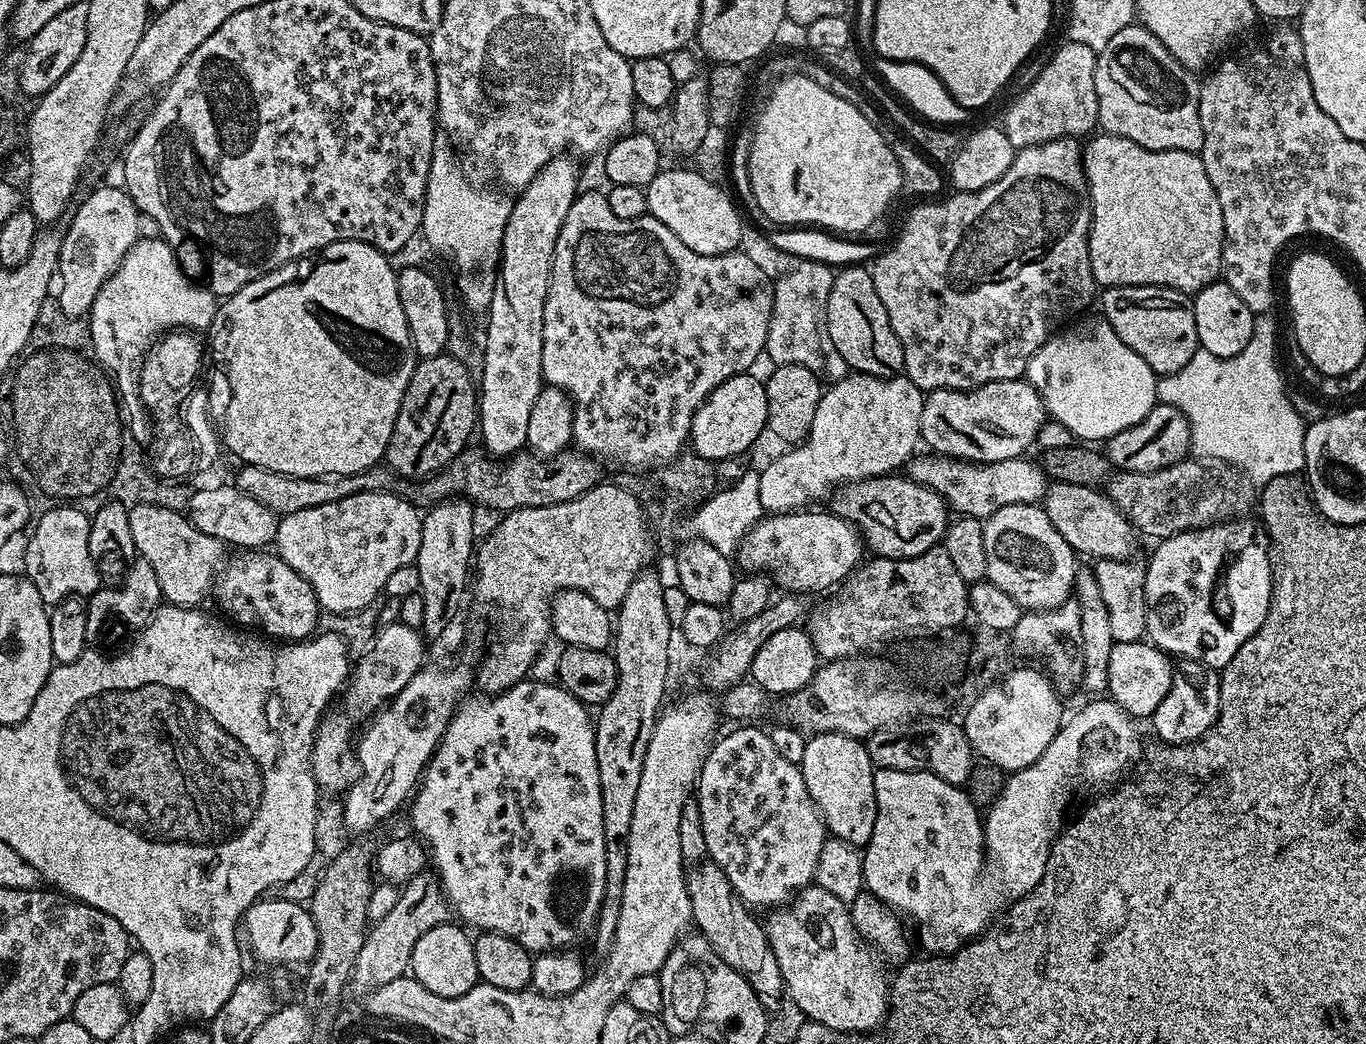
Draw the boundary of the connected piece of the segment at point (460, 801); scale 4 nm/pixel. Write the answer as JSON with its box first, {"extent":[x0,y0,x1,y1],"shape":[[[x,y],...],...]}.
{"extent":[410,678,607,954],"shape":[[[525,678],[516,685],[510,686],[504,693],[498,693],[496,695],[475,695],[476,696],[469,695],[467,698],[461,700],[460,707],[457,708],[452,719],[448,721],[448,725],[444,731],[444,737],[440,739],[440,745],[436,748],[436,753],[428,759],[428,765],[424,767],[419,785],[415,789],[414,795],[410,800],[410,808],[412,804],[413,828],[411,828],[411,831],[426,845],[431,867],[434,869],[435,875],[440,881],[440,887],[444,890],[444,897],[448,900],[449,909],[451,909],[455,915],[457,912],[457,914],[461,916],[459,919],[463,921],[465,925],[473,924],[473,926],[476,927],[476,930],[479,930],[480,932],[497,932],[503,936],[508,936],[514,942],[521,944],[526,951],[533,954],[555,952],[557,950],[567,949],[569,946],[576,946],[576,943],[578,943],[579,940],[586,939],[587,941],[589,937],[593,935],[593,931],[596,927],[596,920],[599,918],[599,908],[602,906],[603,902],[603,894],[606,890],[607,878],[606,834],[603,833],[602,786],[599,785],[599,768],[597,751],[595,749],[596,726],[593,713],[589,711],[581,700],[574,698],[574,694],[570,694],[565,688],[561,688],[559,683],[544,683],[531,678]]]}

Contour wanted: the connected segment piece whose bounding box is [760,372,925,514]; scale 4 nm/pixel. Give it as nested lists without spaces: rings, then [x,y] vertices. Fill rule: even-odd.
[[[864,372],[849,374],[843,380],[835,381],[831,386],[823,389],[820,401],[818,402],[818,410],[814,410],[814,426],[810,426],[807,440],[789,447],[784,450],[777,460],[769,462],[760,472],[760,506],[765,513],[781,514],[784,512],[799,512],[807,509],[815,500],[827,501],[833,495],[835,489],[841,484],[853,484],[859,480],[870,480],[875,476],[887,476],[895,473],[897,470],[903,469],[908,461],[912,459],[917,451],[916,444],[921,443],[920,438],[920,419],[922,418],[922,406],[924,405],[925,393],[920,391],[918,386],[914,386],[914,382],[910,382],[907,376],[897,374],[895,376],[867,376]]]

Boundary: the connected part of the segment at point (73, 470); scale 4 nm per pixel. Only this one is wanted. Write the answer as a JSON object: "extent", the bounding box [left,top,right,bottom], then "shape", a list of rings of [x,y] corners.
{"extent":[10,348,117,502],"shape":[[[48,348],[32,355],[25,355],[19,361],[18,367],[15,369],[15,372],[17,371],[16,377],[12,380],[12,424],[10,423],[10,428],[14,433],[15,455],[17,452],[20,455],[21,462],[32,471],[32,476],[36,479],[37,484],[35,487],[43,492],[45,497],[57,496],[60,499],[57,501],[60,502],[71,502],[75,497],[83,497],[85,494],[98,490],[100,484],[104,484],[106,480],[113,477],[113,474],[111,474],[112,464],[116,460],[117,422],[115,405],[112,404],[111,392],[108,391],[104,377],[100,376],[91,365],[85,364],[85,358],[85,356],[70,349]]]}

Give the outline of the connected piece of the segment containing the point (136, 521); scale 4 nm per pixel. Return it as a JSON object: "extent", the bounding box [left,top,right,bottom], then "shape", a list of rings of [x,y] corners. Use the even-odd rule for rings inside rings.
{"extent":[128,504,225,605],"shape":[[[133,504],[128,517],[139,559],[150,562],[158,578],[161,597],[169,604],[203,605],[204,595],[213,591],[218,569],[225,559],[225,544],[218,538],[202,534],[183,511],[166,506]]]}

